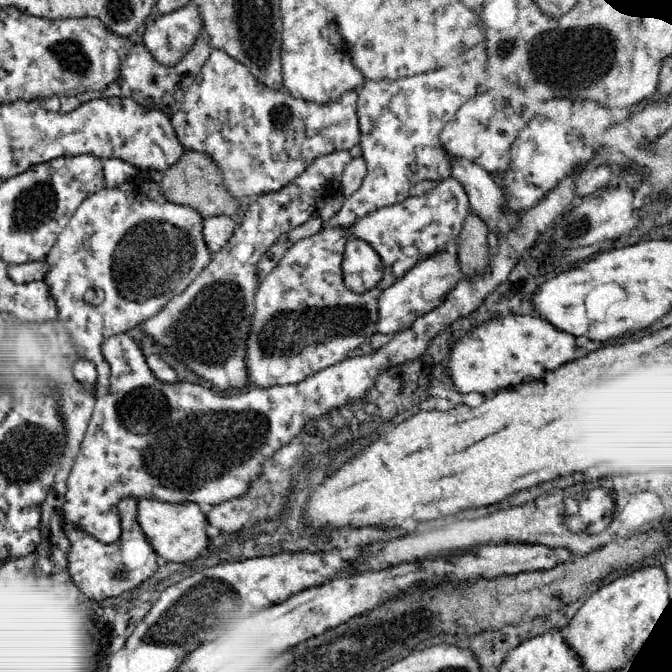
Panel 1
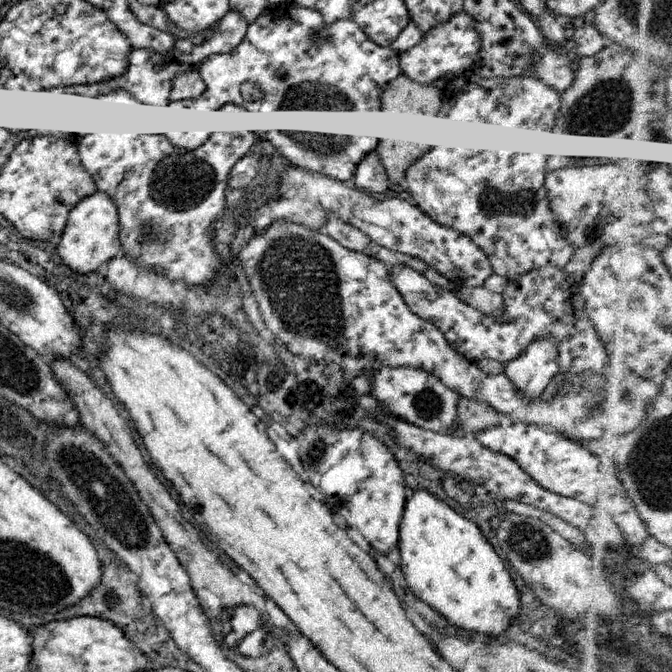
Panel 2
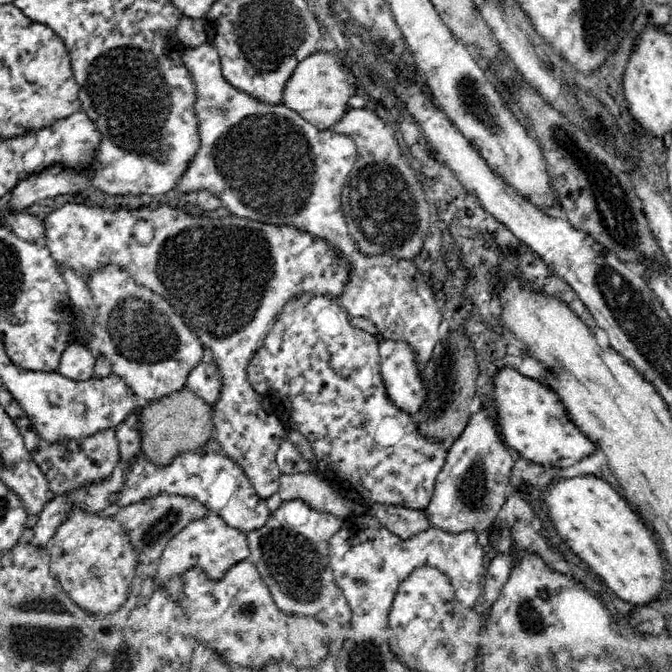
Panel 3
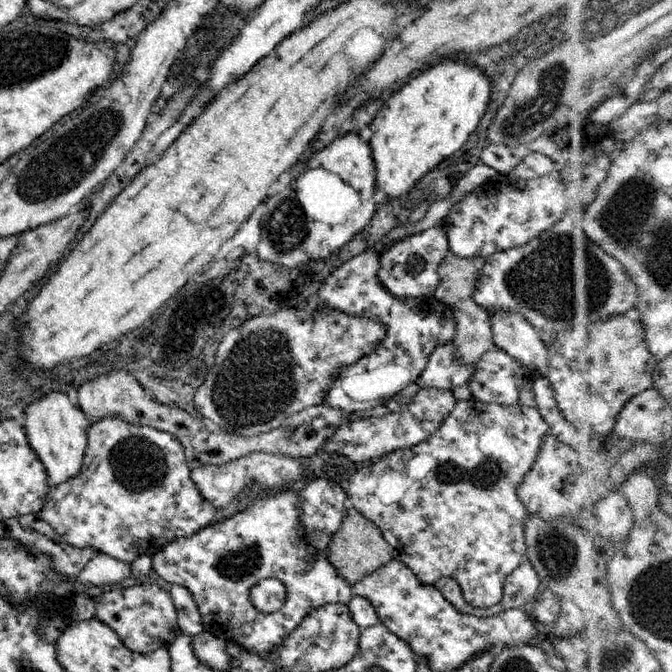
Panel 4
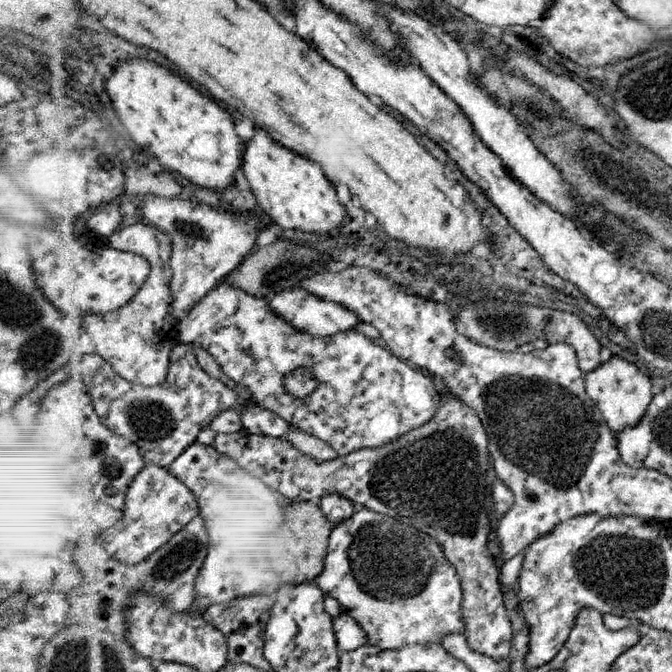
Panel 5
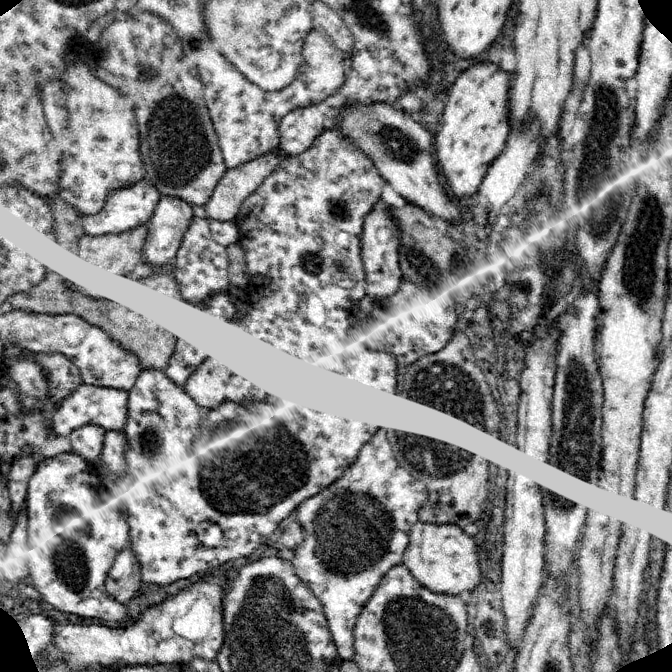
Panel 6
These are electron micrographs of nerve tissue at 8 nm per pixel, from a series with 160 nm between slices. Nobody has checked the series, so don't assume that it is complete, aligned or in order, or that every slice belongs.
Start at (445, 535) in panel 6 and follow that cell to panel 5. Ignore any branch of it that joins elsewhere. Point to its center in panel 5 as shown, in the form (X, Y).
(623, 393)

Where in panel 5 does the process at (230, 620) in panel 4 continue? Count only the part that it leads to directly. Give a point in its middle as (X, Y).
(395, 580)

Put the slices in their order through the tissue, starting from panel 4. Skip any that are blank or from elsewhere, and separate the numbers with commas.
4, 2, 1, 5, 3, 6

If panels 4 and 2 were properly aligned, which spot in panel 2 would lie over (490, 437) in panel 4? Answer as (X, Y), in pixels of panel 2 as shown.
(529, 233)

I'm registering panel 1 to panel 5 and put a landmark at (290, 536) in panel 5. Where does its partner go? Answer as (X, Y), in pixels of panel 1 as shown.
(230, 179)

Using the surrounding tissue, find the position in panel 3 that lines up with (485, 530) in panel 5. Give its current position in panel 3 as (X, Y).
(168, 227)

